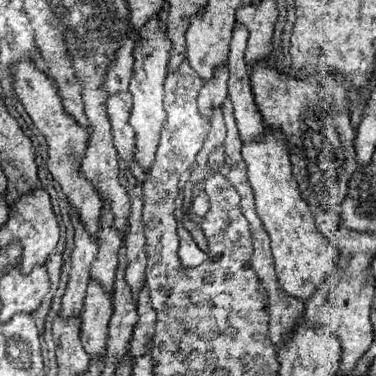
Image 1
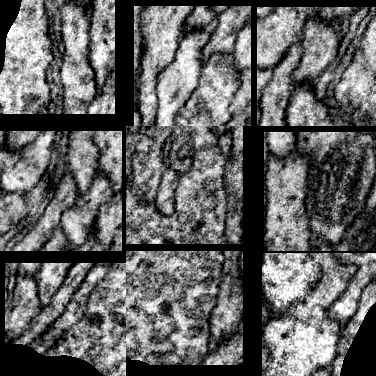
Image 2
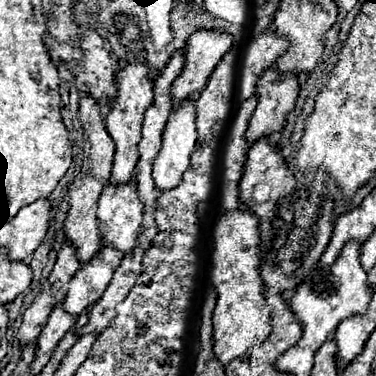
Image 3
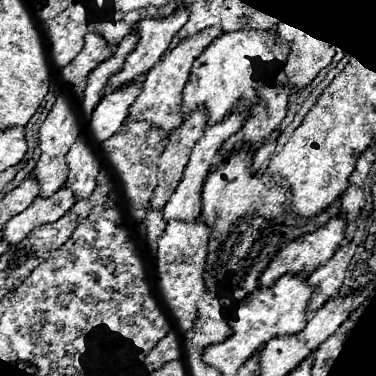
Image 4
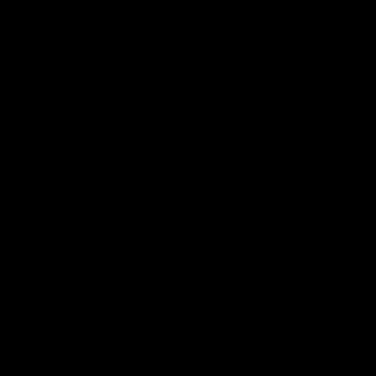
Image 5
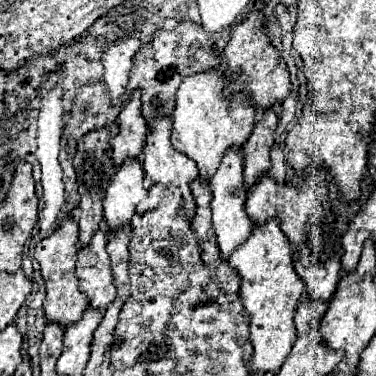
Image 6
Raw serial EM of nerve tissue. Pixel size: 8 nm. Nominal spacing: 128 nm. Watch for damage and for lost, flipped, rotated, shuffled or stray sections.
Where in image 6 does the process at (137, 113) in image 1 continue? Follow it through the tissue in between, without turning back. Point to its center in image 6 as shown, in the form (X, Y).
(126, 191)

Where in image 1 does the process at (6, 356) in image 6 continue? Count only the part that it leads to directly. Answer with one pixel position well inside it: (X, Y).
(22, 293)

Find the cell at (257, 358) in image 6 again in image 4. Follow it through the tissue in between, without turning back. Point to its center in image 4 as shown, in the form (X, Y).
(181, 250)

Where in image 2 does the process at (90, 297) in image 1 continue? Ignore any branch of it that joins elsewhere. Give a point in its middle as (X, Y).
(55, 267)

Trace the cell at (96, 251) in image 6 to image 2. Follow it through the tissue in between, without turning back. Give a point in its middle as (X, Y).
(113, 138)

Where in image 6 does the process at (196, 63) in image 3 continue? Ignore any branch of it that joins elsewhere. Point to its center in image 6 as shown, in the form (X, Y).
(132, 135)

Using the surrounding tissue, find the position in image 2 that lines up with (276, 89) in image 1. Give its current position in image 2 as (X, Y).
(318, 91)

